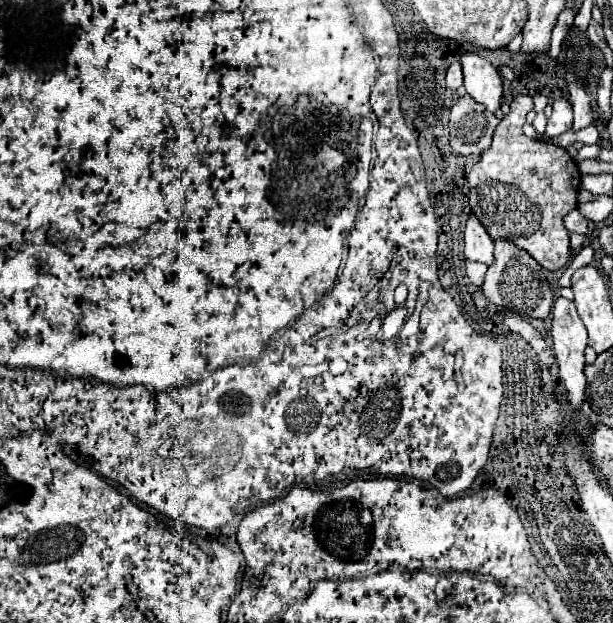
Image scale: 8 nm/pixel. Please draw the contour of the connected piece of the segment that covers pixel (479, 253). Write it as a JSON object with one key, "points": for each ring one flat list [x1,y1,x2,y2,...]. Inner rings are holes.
{"points":[[470,214,464,228,464,256,468,260,484,263,487,266,492,264,492,250,494,244,486,232,486,228,480,224,480,220]]}

